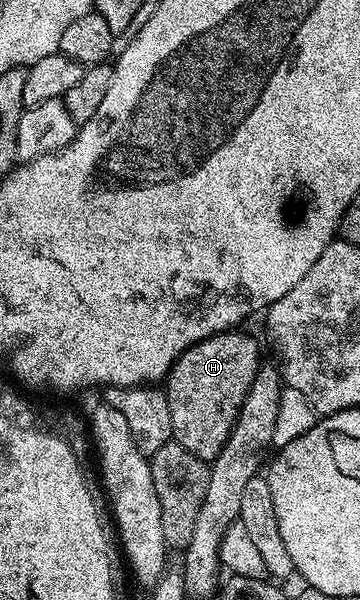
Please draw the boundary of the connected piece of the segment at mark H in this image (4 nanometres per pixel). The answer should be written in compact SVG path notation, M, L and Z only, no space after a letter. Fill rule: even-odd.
M229 331L215 333L205 341L192 345L177 361L172 364L172 369L166 378L166 392L170 403L170 423L172 435L179 445L186 447L194 456L201 457L203 461L212 462L230 439L230 431L240 414L242 403L250 391L250 383L258 375L262 358L260 358L260 345L244 331Z

